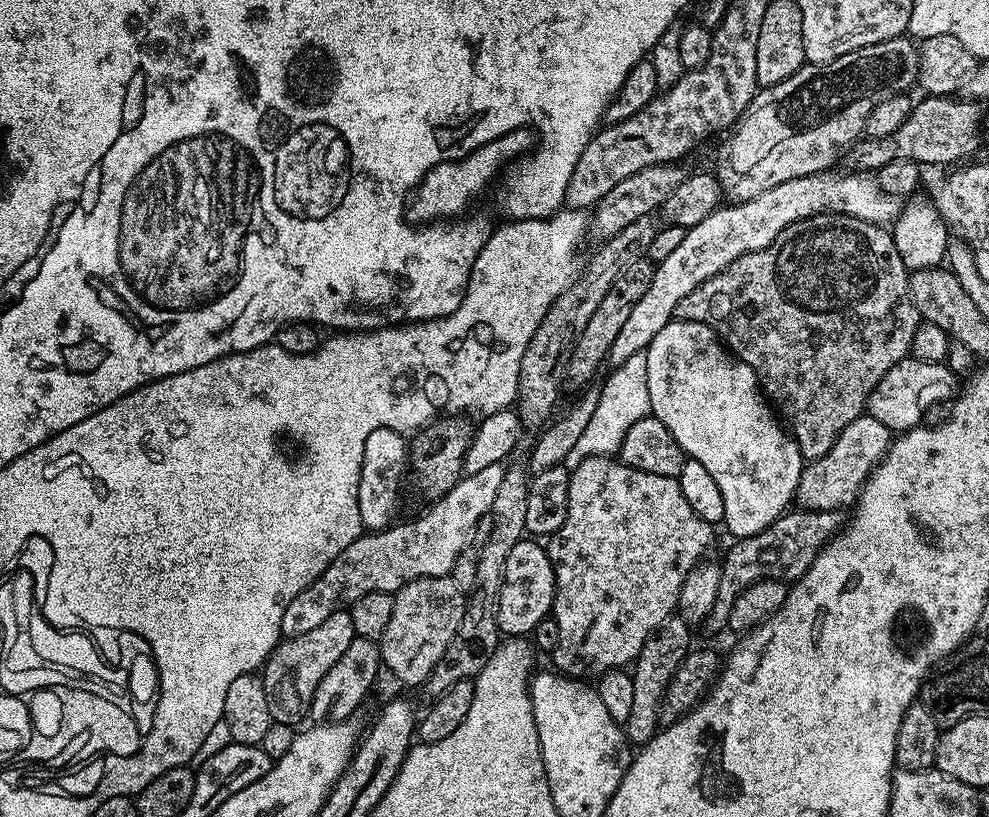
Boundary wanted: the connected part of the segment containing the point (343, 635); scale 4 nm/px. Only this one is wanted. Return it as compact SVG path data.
M337 610L320 626L314 626L314 630L306 630L306 634L290 636L277 643L262 665L266 702L270 706L273 721L296 726L303 716L309 715L318 682L324 677L326 670L330 670L330 666L334 666L334 662L342 658L346 646L350 646L350 642L356 637L348 611Z

